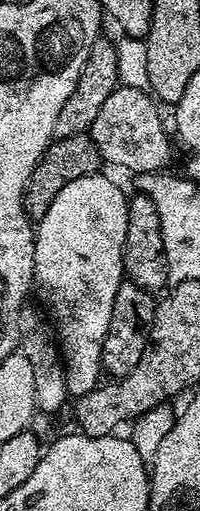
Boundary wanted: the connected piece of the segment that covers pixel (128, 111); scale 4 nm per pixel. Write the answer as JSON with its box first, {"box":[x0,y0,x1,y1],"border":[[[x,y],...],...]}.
{"box":[89,86,171,175],"border":[[[116,86],[101,105],[89,136],[94,139],[100,160],[127,169],[134,175],[160,172],[171,159],[171,143],[163,131],[163,123],[154,98],[140,86]]]}

